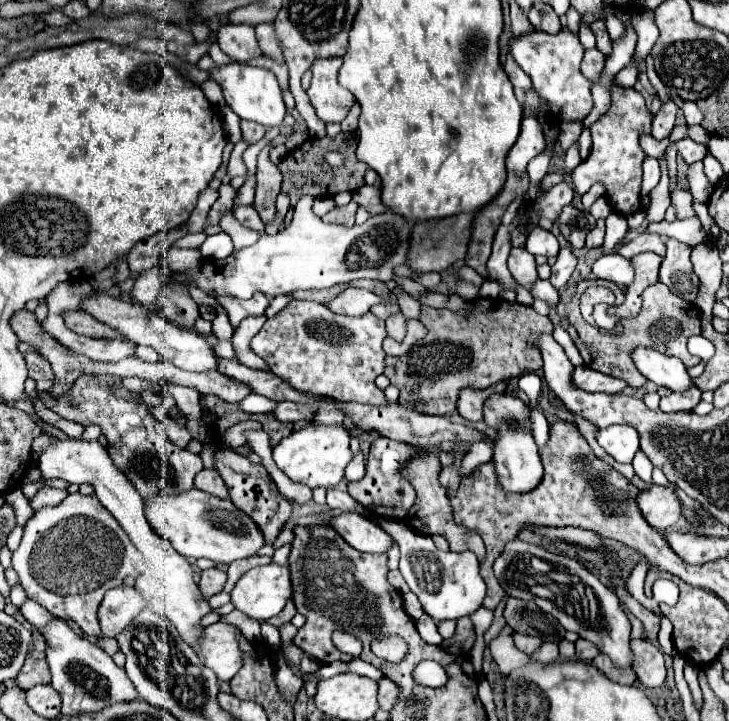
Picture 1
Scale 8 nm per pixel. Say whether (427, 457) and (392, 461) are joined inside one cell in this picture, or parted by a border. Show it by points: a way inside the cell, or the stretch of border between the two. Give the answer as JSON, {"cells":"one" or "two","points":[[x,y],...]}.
{"cells":"two","points":[[405,521],[410,508],[412,508],[416,501],[417,494],[416,490],[412,488],[412,484],[401,475],[401,469],[417,453],[415,446]]}

